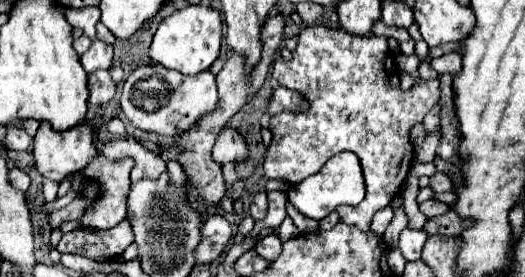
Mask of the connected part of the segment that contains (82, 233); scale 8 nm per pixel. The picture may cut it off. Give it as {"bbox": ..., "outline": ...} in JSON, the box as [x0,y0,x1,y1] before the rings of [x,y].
{"bbox":[56,220,134,260],"outline":[[[122,220],[118,226],[110,230],[72,230],[66,232],[56,246],[60,254],[80,254],[92,260],[114,260],[120,258],[120,254],[134,242],[134,234],[126,220]]]}

